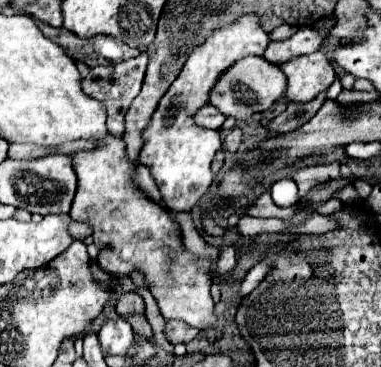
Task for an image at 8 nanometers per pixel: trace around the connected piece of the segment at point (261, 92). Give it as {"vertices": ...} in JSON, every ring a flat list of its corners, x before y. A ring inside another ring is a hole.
{"vertices":[[247,56,235,62,215,84,211,92,211,104,217,106,225,116,233,116,235,120,247,120,257,112,267,112,277,100,285,96,287,78,279,66,269,64,261,56]]}

